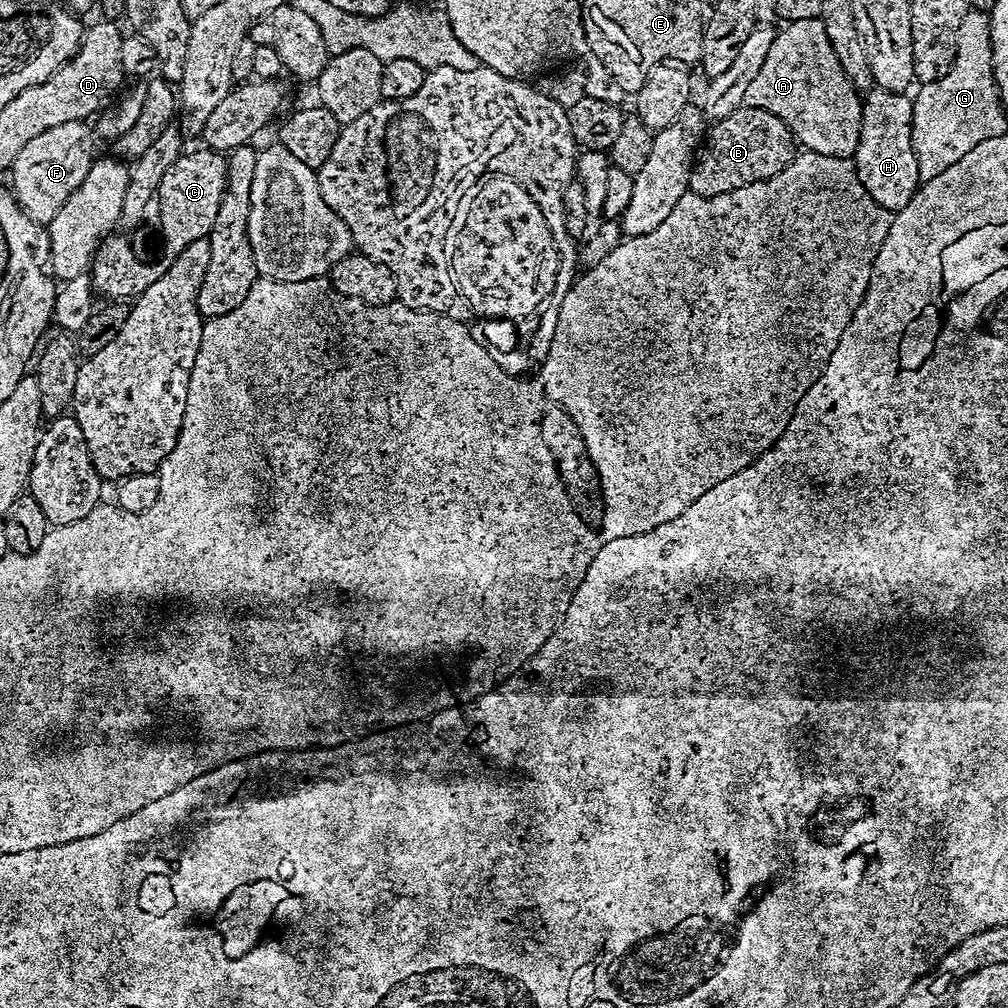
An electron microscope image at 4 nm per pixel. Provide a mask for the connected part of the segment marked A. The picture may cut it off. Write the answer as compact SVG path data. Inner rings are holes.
M823 19L793 20L784 27L788 28L781 30L768 50L768 58L760 74L755 75L754 87L750 93L751 103L770 114L781 116L807 151L827 156L855 157L861 133L866 127L866 104L862 96L860 100L860 92L850 72L844 69L845 61L833 41L829 25Z

